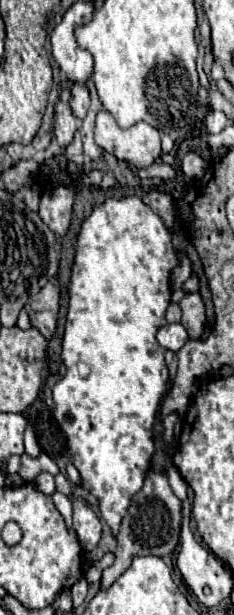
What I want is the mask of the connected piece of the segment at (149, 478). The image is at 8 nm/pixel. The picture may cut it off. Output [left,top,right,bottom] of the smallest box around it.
[101,472,183,588]

